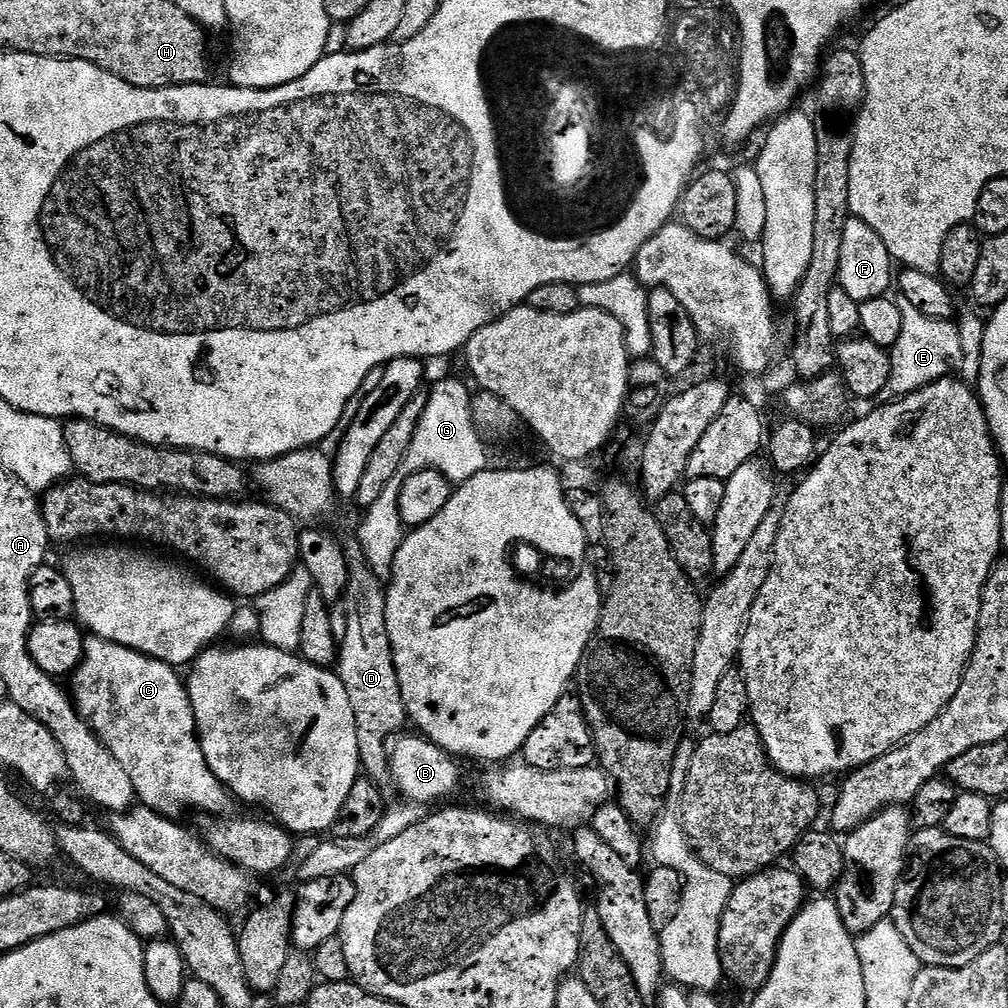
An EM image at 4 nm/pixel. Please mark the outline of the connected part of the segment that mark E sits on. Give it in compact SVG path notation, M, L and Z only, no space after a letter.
M898 296L895 301L902 313L902 331L898 342L889 351L891 378L886 389L877 397L880 404L900 400L902 396L909 396L918 389L933 384L934 381L955 375L962 362L962 340L955 321L927 318L906 298Z

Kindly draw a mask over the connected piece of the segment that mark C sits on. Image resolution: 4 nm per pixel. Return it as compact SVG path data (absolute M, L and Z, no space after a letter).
M89 635L84 641L84 660L76 667L75 672L70 677L70 683L72 683L70 695L76 709L80 711L80 717L91 726L96 737L106 746L106 750L110 750L110 754L114 754L114 758L118 758L118 762L126 769L126 774L130 774L130 782L134 782L136 799L143 807L154 810L159 816L169 818L180 818L183 812L192 811L216 812L212 814L227 813L229 811L227 808L228 800L230 801L230 793L224 787L224 783L210 770L210 766L206 762L206 754L202 754L200 735L196 732L196 719L194 718L192 703L188 697L188 689L182 676L179 676L176 672L179 671L164 660L155 660L133 648L127 648L121 644L103 640L101 636Z

